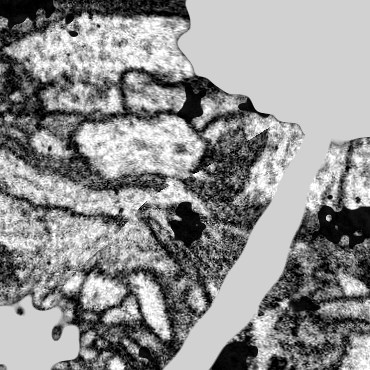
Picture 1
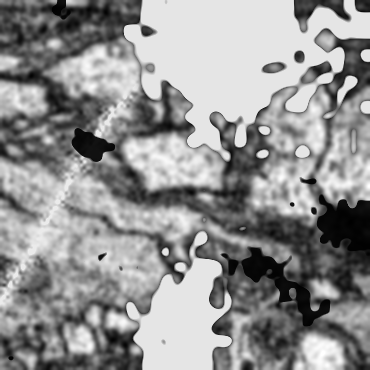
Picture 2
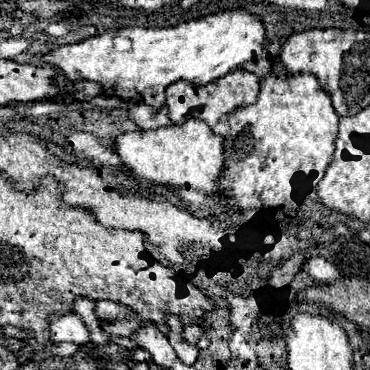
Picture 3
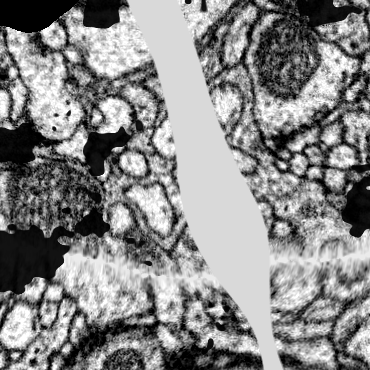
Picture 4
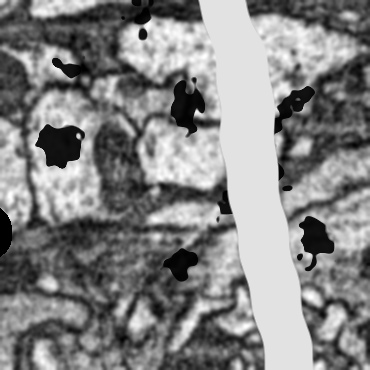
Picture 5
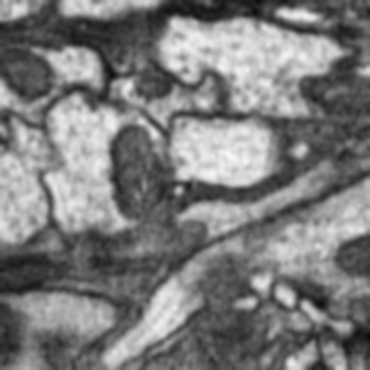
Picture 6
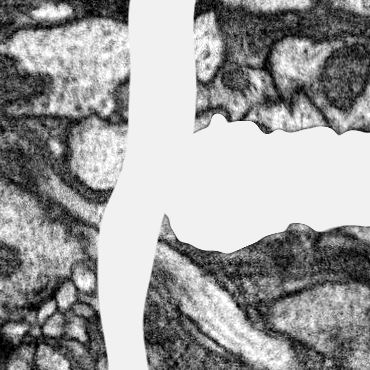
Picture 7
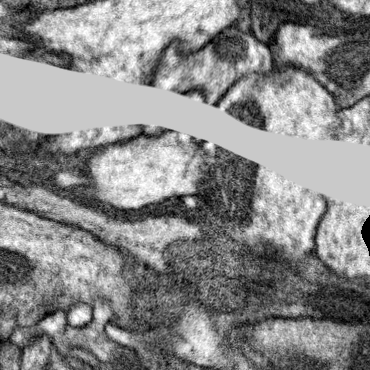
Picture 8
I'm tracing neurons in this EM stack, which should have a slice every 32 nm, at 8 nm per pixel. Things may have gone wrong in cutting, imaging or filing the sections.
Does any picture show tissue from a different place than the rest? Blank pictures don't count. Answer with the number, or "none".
4

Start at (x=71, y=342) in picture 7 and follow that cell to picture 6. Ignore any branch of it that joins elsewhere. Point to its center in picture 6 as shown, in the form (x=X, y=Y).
(x=269, y=354)

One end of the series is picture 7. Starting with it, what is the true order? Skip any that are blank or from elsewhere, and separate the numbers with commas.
7, 6, 8, 5, 1, 2, 3

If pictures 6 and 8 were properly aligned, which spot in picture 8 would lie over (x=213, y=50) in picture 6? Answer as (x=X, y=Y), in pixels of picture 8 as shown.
(x=165, y=20)

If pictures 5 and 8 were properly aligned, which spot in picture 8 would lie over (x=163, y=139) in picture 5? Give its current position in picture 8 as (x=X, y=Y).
(x=171, y=151)

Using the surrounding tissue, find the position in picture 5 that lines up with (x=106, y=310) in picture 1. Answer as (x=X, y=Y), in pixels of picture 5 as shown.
(x=228, y=333)

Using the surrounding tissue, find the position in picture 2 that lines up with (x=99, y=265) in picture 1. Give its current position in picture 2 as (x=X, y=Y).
(x=117, y=297)

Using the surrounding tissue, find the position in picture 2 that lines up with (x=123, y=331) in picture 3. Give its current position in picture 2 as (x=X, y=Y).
(x=127, y=343)

